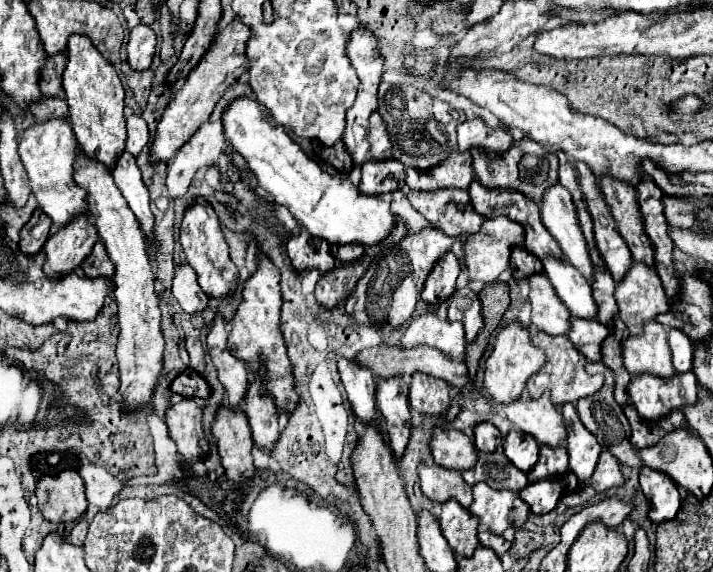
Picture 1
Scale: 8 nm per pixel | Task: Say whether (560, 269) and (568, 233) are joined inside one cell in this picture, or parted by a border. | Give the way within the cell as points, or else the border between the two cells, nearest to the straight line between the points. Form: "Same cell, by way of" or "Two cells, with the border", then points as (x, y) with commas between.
Two cells, with the border (564, 257), (567, 258), (567, 260), (571, 264), (573, 264), (573, 266), (579, 272), (581, 272), (581, 274), (588, 281), (590, 281)

